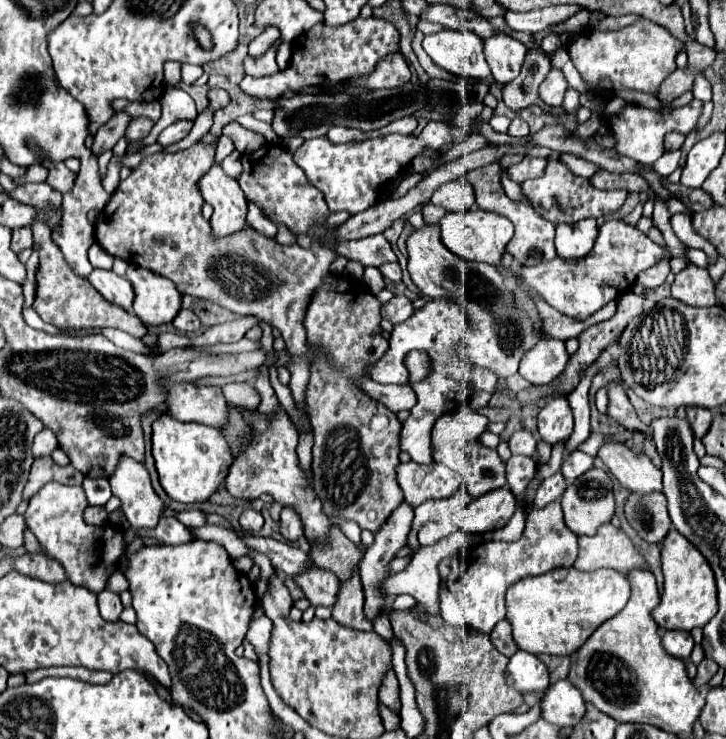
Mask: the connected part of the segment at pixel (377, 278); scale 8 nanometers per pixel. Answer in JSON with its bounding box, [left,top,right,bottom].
[362,267,384,295]

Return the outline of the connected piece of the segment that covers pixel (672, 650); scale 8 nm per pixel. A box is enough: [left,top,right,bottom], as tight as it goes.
[662,631,694,659]

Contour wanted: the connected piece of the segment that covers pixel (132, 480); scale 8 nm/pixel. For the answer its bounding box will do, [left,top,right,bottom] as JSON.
[110,457,162,529]

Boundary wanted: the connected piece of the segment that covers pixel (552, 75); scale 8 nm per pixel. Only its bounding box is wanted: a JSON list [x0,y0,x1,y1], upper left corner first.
[538,69,568,107]

